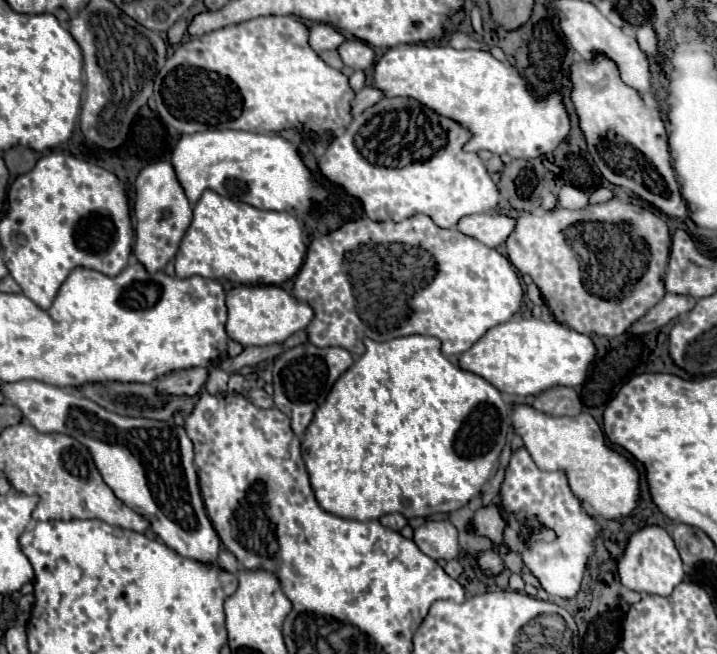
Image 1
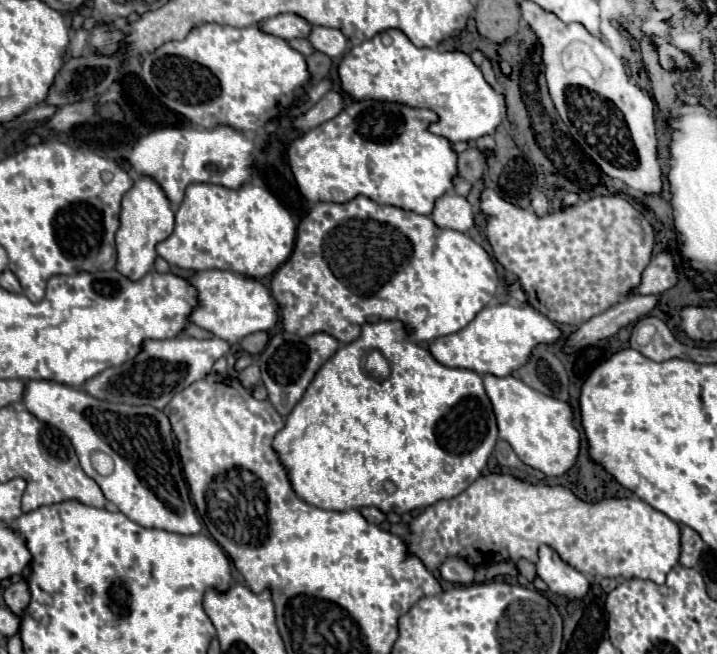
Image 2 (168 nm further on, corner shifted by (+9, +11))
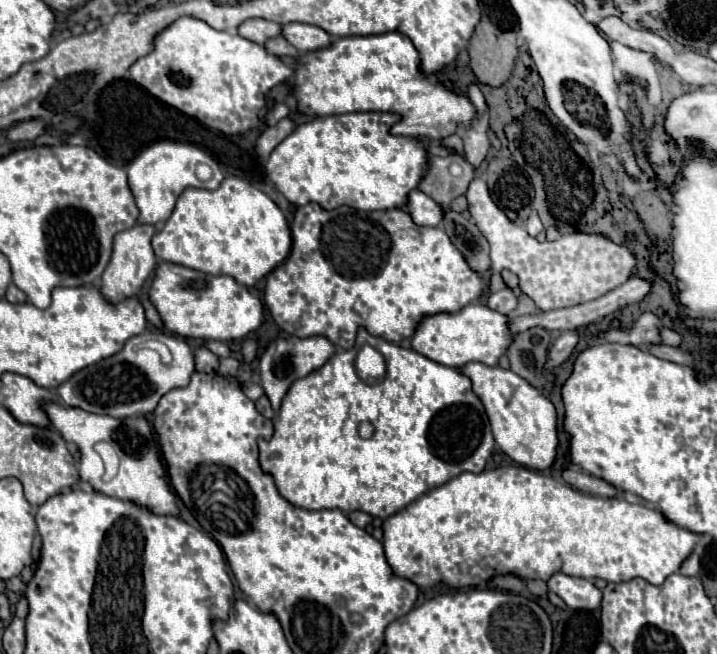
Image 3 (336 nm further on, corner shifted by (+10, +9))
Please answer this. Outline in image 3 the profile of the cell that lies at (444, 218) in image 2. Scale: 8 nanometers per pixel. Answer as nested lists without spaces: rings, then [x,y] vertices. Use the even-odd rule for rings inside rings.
[[[412,190],[408,194],[406,208],[408,208],[410,218],[418,226],[438,226],[440,224],[440,218],[442,218],[440,206],[436,206],[436,202],[432,202],[432,198],[428,198],[422,190]]]

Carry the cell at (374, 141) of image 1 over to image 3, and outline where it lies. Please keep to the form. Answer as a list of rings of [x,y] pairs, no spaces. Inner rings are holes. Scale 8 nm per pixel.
[[[350,112],[312,118],[298,124],[270,154],[268,180],[288,202],[320,204],[324,210],[352,206],[356,210],[388,210],[406,206],[408,192],[418,188],[428,154],[422,140],[392,136],[388,130],[400,118],[390,112]]]

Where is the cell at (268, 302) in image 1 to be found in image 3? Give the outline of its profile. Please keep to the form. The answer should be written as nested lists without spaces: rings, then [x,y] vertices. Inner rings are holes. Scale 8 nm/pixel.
[[[158,262],[148,290],[164,328],[194,340],[238,340],[264,322],[262,302],[240,286],[232,276],[210,276],[172,262]]]

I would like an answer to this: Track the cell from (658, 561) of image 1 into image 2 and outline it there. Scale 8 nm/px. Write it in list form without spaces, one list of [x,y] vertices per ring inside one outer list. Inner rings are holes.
[[[487,474],[477,478],[465,492],[455,498],[439,500],[437,504],[425,508],[425,512],[417,518],[409,514],[403,516],[409,522],[409,552],[419,556],[429,570],[441,566],[447,556],[459,556],[467,560],[473,568],[491,566],[497,562],[517,562],[519,558],[527,558],[531,562],[537,560],[537,548],[541,544],[549,544],[559,552],[559,556],[577,568],[583,574],[607,576],[607,578],[643,578],[653,580],[655,584],[663,584],[667,572],[679,562],[679,524],[669,520],[663,512],[651,508],[647,502],[639,498],[623,498],[623,500],[601,500],[597,504],[587,504],[579,500],[565,486],[533,486],[529,482],[517,480],[513,476],[503,474]]]

